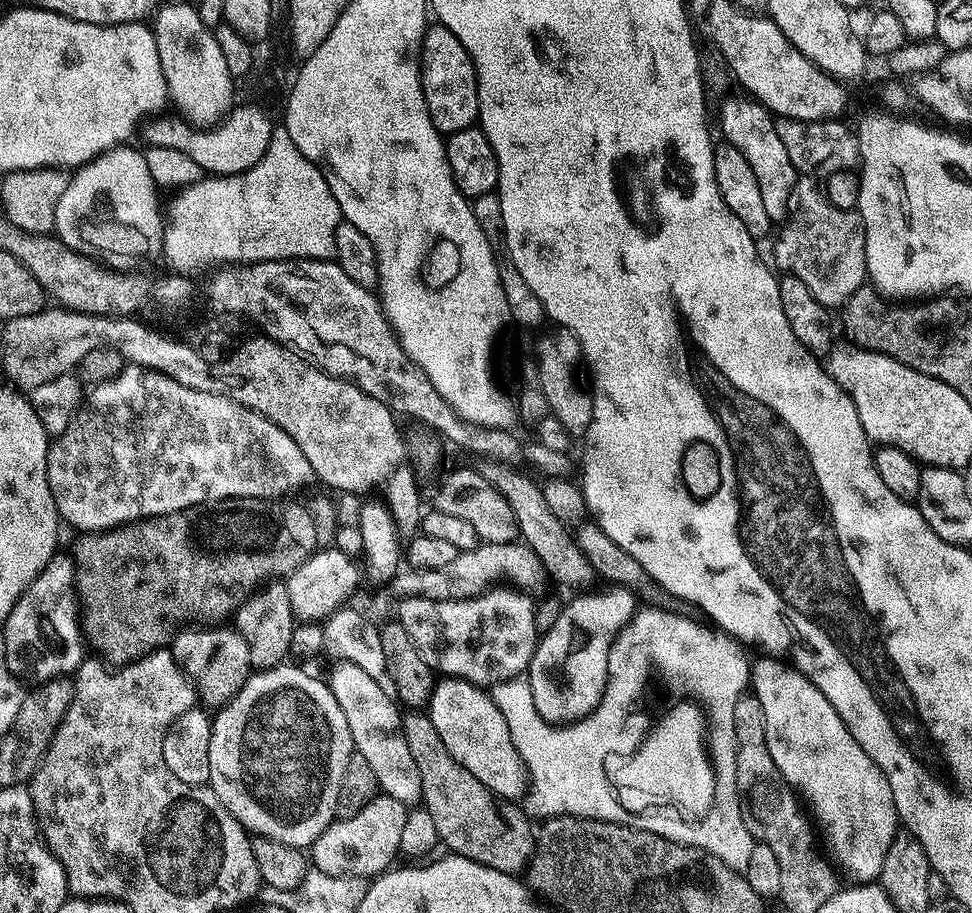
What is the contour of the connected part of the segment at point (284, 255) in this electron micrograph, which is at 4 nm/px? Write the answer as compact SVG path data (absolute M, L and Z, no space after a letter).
M283 126L273 127L272 137L270 138L269 148L265 156L253 168L246 169L245 172L234 173L232 175L209 175L207 178L198 181L196 184L189 184L181 187L175 193L176 197L172 200L172 205L166 208L166 223L164 225L164 246L162 256L165 256L172 264L200 264L203 260L224 260L220 262L251 262L261 260L298 260L314 259L331 261L336 255L335 250L335 228L342 221L340 207L336 201L336 195L330 190L326 182L324 173L317 165L313 164L300 152L290 138L288 131Z

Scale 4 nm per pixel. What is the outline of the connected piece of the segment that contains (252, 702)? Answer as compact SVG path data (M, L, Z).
M285 662L277 668L253 671L235 698L215 713L210 734L208 784L222 806L226 806L226 810L230 810L230 814L249 833L308 850L336 816L338 786L342 782L342 776L338 774L312 774L312 738L318 740L316 746L320 746L322 740L322 752L318 754L322 756L322 762L326 762L328 754L330 772L346 774L346 762L350 762L354 745L350 726L331 687L300 668L303 667Z

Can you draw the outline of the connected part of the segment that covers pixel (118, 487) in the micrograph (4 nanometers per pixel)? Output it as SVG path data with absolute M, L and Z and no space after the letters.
M128 364L112 380L95 385L87 393L82 407L76 412L64 432L57 435L48 445L48 481L50 494L54 494L56 513L61 520L68 522L80 534L104 532L108 528L119 528L121 524L139 520L141 517L161 516L183 508L204 506L212 502L208 500L228 502L224 500L264 500L267 496L284 496L287 492L296 492L299 488L306 487L313 480L314 475L310 462L306 462L306 454L298 450L290 434L286 434L274 422L267 420L263 411L247 408L222 392L203 392L200 388L191 388L189 384L178 382L164 372L158 372L155 368L143 368L138 364Z

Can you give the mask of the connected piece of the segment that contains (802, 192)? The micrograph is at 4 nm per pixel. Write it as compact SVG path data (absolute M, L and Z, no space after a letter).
M801 175L790 194L790 205L794 216L804 223L808 231L808 245L800 248L796 237L796 228L792 222L783 225L784 233L776 244L775 267L781 273L792 273L810 289L810 294L818 298L824 307L832 310L834 306L843 306L856 291L865 287L868 267L866 266L866 234L864 220L859 211L839 209L828 200L825 189L818 183L817 177Z

